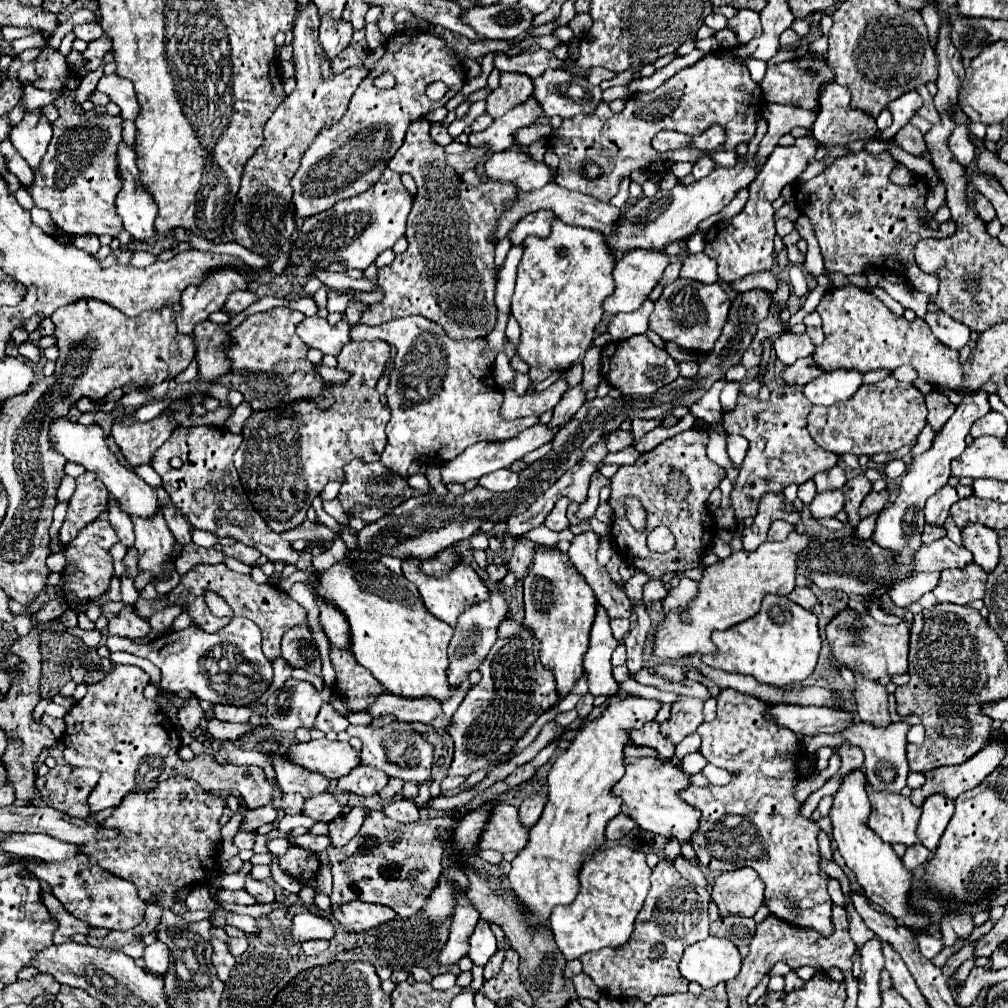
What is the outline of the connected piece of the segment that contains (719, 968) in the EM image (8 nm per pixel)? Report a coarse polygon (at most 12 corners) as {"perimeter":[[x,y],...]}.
{"perimeter":[[709,936],[683,952],[681,974],[705,990],[733,980],[741,954]]}

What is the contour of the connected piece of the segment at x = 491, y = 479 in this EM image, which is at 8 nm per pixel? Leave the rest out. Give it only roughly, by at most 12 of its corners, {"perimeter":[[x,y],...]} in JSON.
{"perimeter":[[511,470],[483,476],[479,484],[491,492],[517,488],[517,474]]}

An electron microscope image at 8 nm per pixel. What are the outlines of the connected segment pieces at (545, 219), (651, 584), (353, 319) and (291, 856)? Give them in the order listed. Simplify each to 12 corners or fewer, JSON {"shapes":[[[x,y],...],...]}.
{"shapes":[[[531,212],[511,232],[511,244],[535,234],[547,238],[555,214]],[[649,580],[643,586],[645,602],[667,596],[663,582]],[[351,300],[345,310],[345,320],[351,326],[361,318],[361,306]],[[291,846],[279,866],[297,882],[315,880],[319,856]]]}

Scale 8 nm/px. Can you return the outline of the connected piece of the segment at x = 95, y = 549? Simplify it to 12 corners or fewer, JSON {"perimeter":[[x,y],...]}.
{"perimeter":[[103,512],[65,548],[67,588],[101,596],[113,576],[117,534]]}

